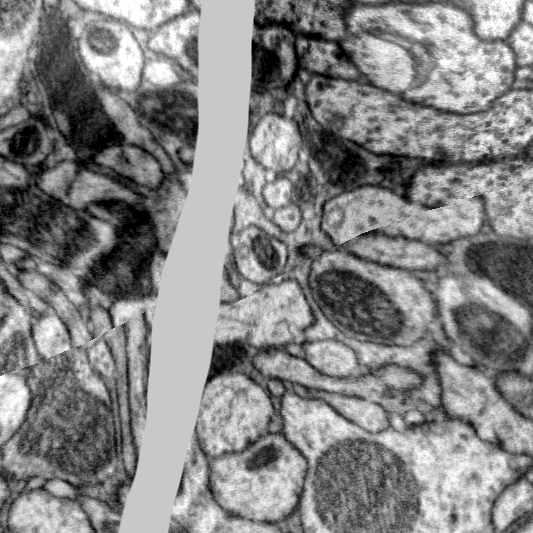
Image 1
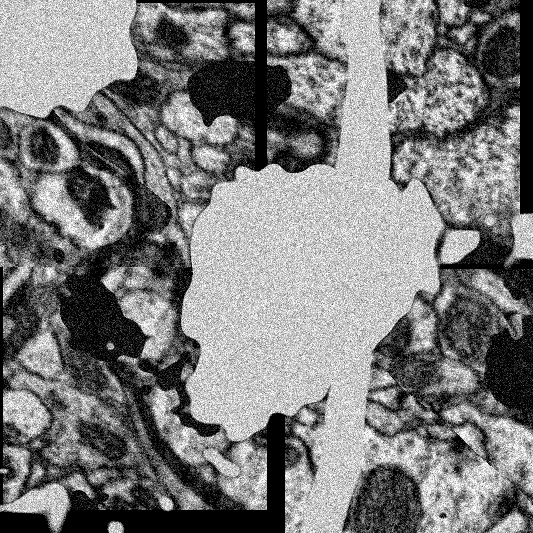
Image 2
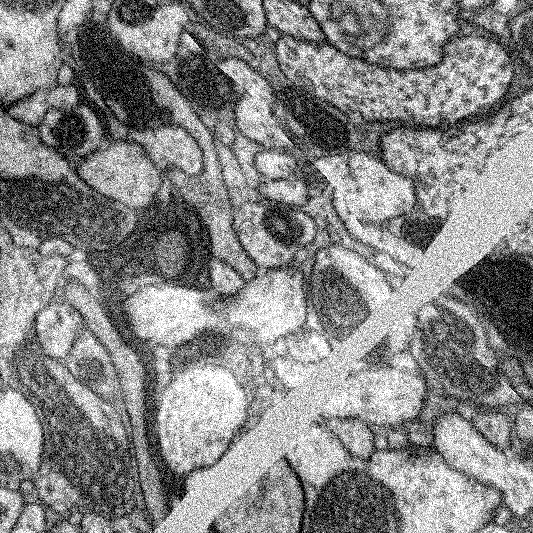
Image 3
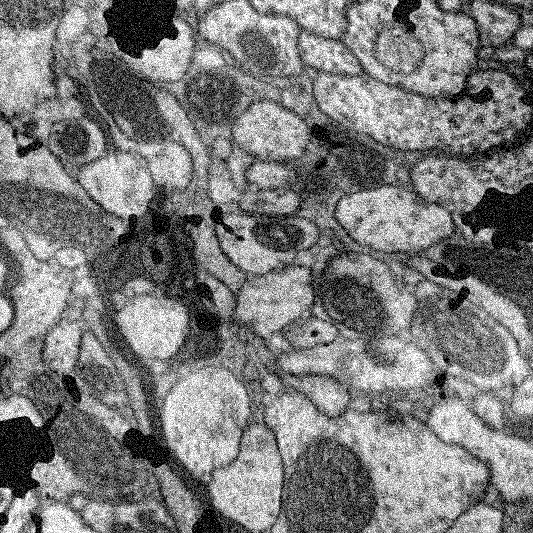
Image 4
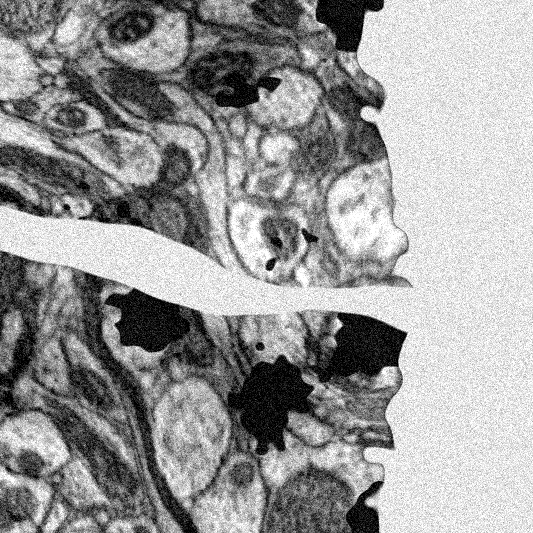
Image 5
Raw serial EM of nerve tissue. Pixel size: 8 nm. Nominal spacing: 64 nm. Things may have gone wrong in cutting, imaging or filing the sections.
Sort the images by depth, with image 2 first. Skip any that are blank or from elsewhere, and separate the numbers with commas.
2, 5, 4, 3, 1

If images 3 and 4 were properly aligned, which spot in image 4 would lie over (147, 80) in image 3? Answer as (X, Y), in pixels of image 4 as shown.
(154, 96)

